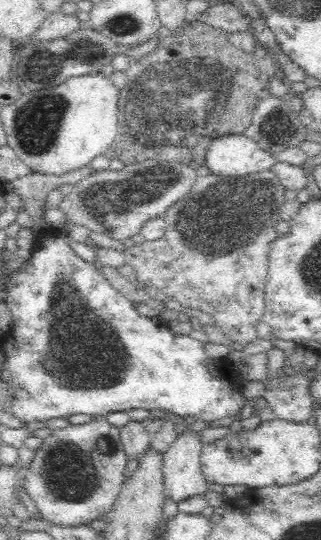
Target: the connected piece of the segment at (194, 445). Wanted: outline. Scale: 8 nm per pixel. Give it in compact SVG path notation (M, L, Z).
M186 431L177 435L174 445L163 453L163 492L168 501L182 504L209 491L209 484L201 473L202 447L198 434Z

